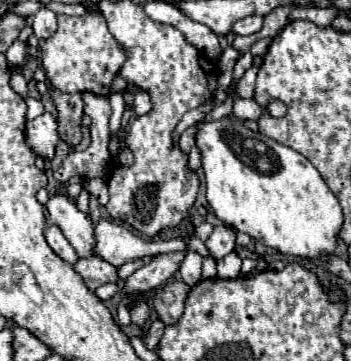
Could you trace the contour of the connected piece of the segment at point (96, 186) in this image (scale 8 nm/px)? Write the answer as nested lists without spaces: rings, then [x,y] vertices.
[[[87,180],[87,182],[83,182],[83,186],[89,190],[89,194],[91,194],[93,198],[99,200],[101,206],[107,204],[109,196],[107,196],[107,184],[105,184],[103,180]]]

